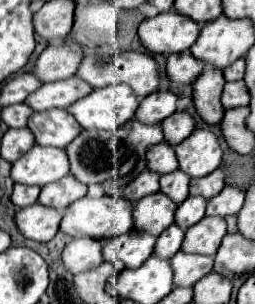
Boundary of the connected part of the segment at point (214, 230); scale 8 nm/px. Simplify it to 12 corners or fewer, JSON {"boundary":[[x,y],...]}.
{"boundary":[[204,217],[186,231],[182,251],[216,255],[222,217]]}

